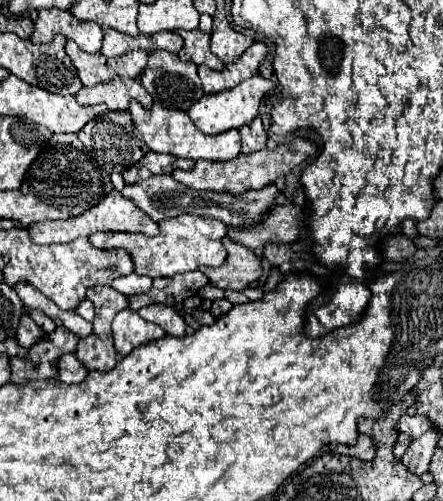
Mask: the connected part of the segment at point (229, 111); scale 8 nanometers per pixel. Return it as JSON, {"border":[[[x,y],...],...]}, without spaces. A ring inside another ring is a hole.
{"border":[[[255,75],[243,83],[239,83],[233,89],[221,91],[221,93],[213,93],[213,95],[203,95],[195,105],[191,105],[191,109],[187,111],[191,121],[195,123],[195,127],[207,135],[217,135],[229,129],[239,129],[241,125],[247,125],[249,121],[253,121],[257,117],[257,109],[263,101],[265,95],[269,95],[275,89],[275,83],[271,83],[269,79]]]}

